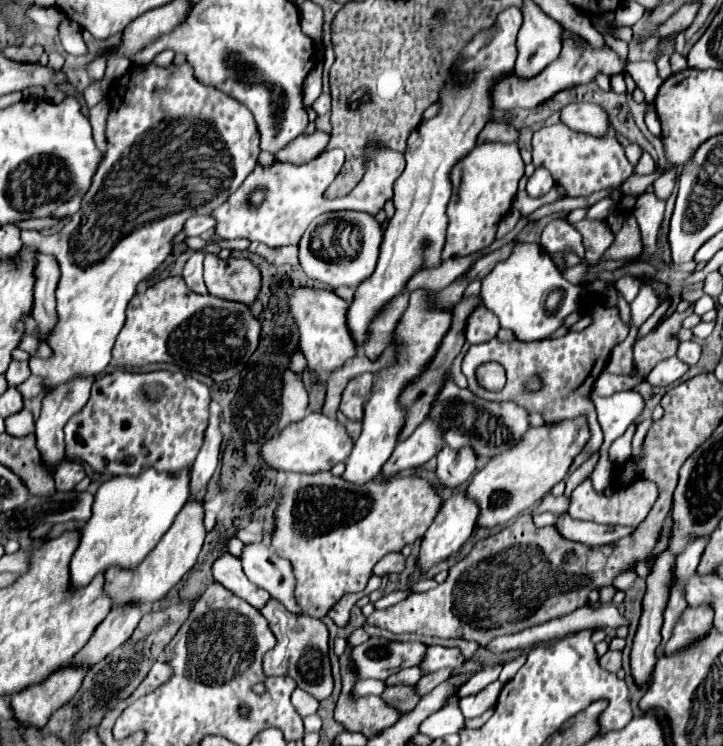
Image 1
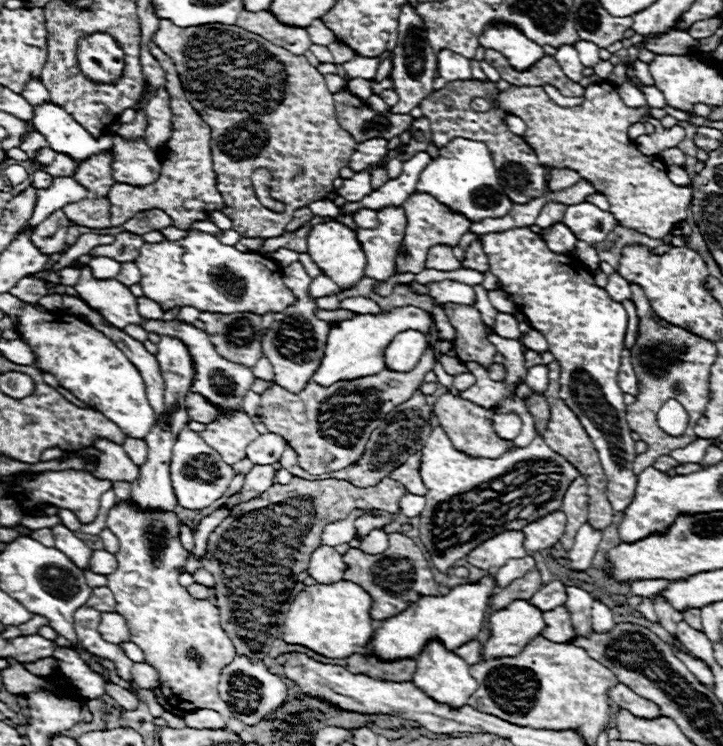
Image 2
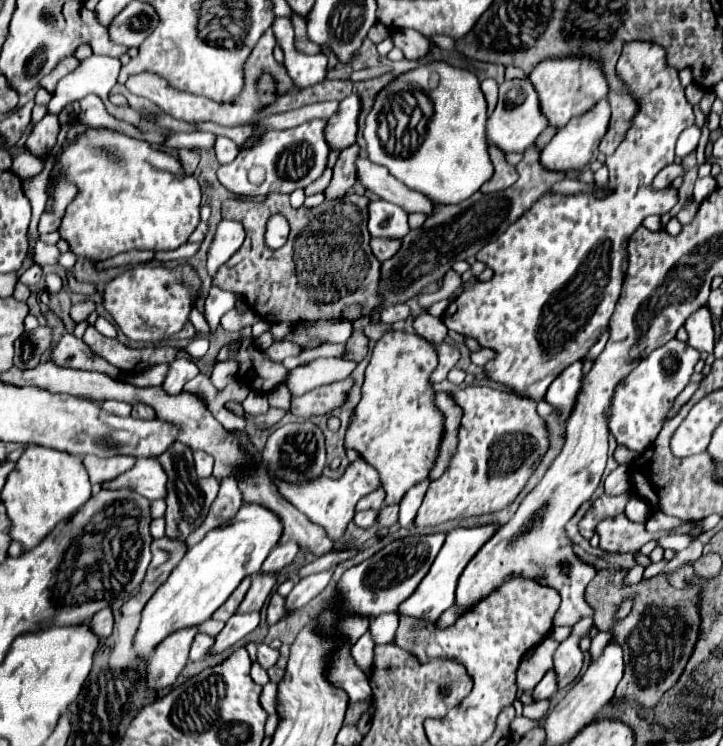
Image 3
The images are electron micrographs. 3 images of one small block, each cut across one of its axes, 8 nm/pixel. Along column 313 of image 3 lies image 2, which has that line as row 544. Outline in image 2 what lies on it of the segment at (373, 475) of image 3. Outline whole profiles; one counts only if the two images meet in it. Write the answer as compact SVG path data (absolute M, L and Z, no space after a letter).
M522 530L498 534L496 538L490 538L488 542L476 546L476 550L472 550L472 554L468 554L466 560L482 570L504 566L504 562L508 562L510 558L524 558L526 550L522 546L522 540L524 540Z

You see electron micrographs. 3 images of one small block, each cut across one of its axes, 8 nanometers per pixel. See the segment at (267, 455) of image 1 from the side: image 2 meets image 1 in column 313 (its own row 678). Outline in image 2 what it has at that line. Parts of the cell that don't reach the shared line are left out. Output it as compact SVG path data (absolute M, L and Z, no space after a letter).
M430 640L424 646L424 650L416 656L416 662L418 662L418 666L416 666L412 682L416 686L420 686L420 690L424 690L424 694L428 694L430 698L436 698L436 702L464 706L478 688L476 680L470 676L468 662L464 662L460 656L456 656L452 650L448 650L440 640Z

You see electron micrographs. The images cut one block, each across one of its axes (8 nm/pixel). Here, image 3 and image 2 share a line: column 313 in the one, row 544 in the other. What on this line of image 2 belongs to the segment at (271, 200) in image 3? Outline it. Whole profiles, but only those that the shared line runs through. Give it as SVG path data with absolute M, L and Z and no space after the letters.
M292 478L290 484L274 484L270 486L262 496L248 500L244 504L238 504L232 514L210 534L206 554L202 558L202 566L214 576L216 586L214 586L214 596L216 596L216 606L220 610L220 622L228 638L232 640L234 648L238 654L246 658L262 658L268 654L272 642L280 638L280 614L282 606L290 598L290 590L294 588L296 580L276 580L280 576L284 578L296 578L300 572L308 568L312 552L320 546L320 536L326 524L346 518L352 510L356 508L378 508L386 510L392 514L398 514L398 500L406 494L406 488L392 480L384 478L384 482L378 482L376 486L370 488L356 488L350 482L340 482L340 480L302 480L302 478Z

